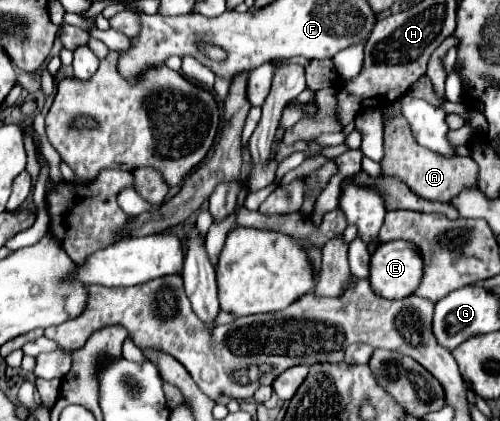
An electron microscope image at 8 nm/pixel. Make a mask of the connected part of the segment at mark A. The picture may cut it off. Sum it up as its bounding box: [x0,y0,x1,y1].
[383,114,475,203]

